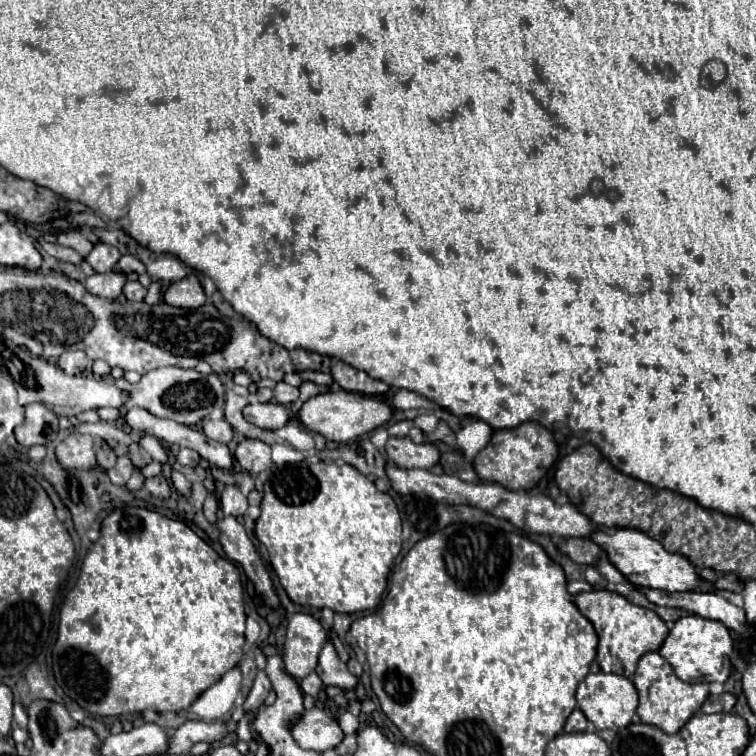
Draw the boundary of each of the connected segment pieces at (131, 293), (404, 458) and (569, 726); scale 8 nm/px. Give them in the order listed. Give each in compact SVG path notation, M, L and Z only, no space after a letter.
M126 281L124 295L126 295L128 301L142 301L144 295L146 295L146 289L138 281Z
M390 437L388 445L386 445L386 455L392 463L404 467L404 469L432 469L438 459L440 459L440 451L436 445L432 443L412 443L408 437Z
M574 709L566 721L566 731L586 731L588 729L588 719L580 709Z

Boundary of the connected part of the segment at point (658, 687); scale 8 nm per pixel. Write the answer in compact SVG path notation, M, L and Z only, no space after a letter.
M646 653L638 661L638 669L634 673L634 685L640 695L638 715L644 723L660 727L664 733L678 733L688 719L700 711L702 703L706 701L710 687L708 683L686 683L676 677L672 665L660 653Z

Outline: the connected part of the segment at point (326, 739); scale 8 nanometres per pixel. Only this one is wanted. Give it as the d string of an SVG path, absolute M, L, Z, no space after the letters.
M320 707L306 711L292 725L292 735L302 749L312 749L320 753L326 749L334 749L344 739L340 725Z

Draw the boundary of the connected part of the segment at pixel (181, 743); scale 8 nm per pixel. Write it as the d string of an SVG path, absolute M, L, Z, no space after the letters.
M186 721L182 723L174 735L170 737L170 747L168 747L168 755L182 755L188 753L192 749L194 743L214 743L224 739L228 733L232 733L236 727L234 721L230 723L222 723L222 721Z

